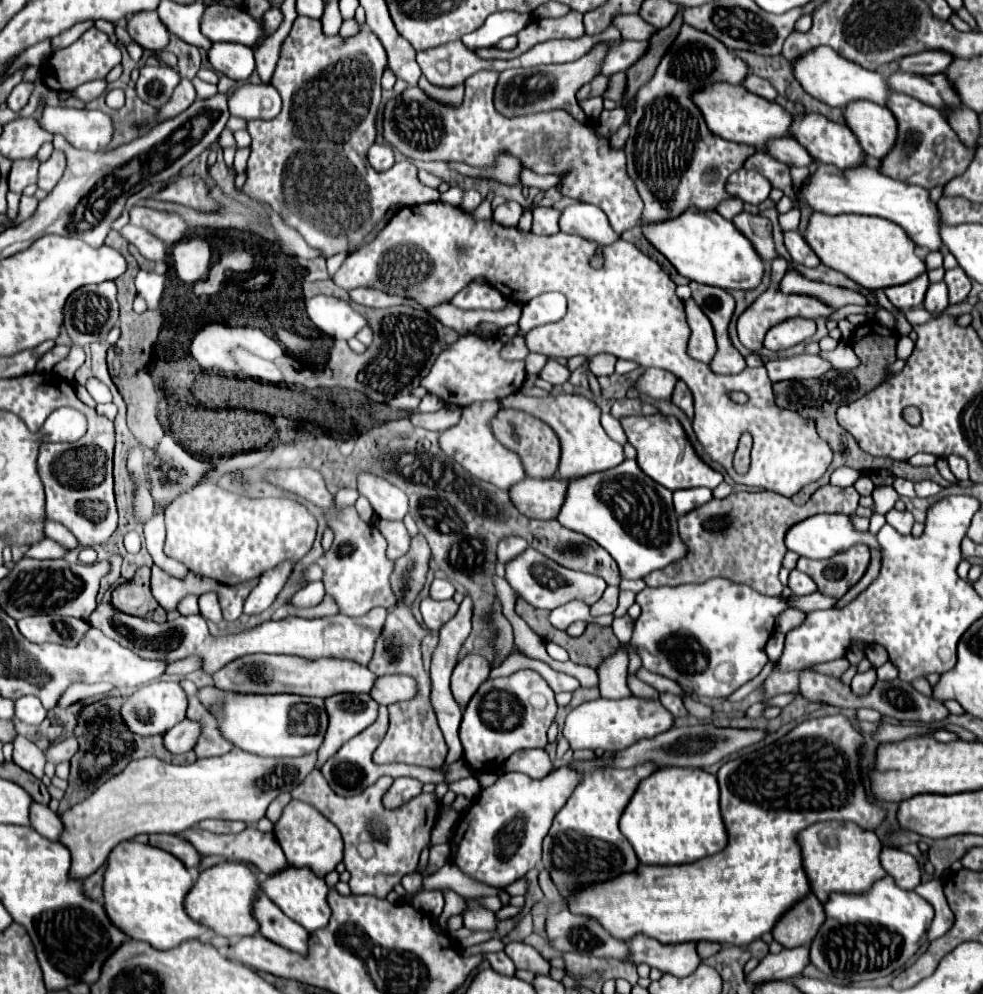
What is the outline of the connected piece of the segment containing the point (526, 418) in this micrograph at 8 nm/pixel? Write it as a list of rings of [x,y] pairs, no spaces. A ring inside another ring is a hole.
[[[499,409],[495,413],[495,417],[491,419],[491,429],[493,429],[493,435],[497,437],[497,441],[501,441],[501,445],[505,445],[507,449],[515,451],[521,457],[527,477],[539,477],[539,479],[543,477],[545,479],[545,477],[553,477],[557,473],[561,449],[559,449],[559,439],[549,425],[545,425],[537,417],[527,415],[523,411]]]

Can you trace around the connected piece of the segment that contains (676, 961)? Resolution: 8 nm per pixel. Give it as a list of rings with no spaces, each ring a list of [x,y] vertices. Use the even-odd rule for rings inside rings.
[[[637,935],[631,941],[631,961],[633,963],[647,963],[649,967],[657,967],[663,973],[671,973],[675,977],[691,975],[701,957],[697,953],[697,943],[679,943],[679,945],[663,945],[649,937]]]

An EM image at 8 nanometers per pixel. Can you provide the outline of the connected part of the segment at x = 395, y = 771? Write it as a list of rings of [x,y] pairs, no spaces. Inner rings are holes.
[[[379,707],[379,715],[377,715],[377,721],[361,731],[357,737],[353,737],[351,741],[347,741],[321,769],[323,777],[327,779],[327,783],[331,785],[331,789],[337,793],[337,795],[357,795],[359,791],[363,791],[365,787],[373,785],[379,777],[383,775],[391,775],[391,777],[401,777],[401,775],[407,775],[407,777],[415,777],[419,779],[421,783],[441,783],[445,781],[445,769],[439,767],[439,769],[425,769],[425,767],[383,767],[383,765],[373,765],[371,761],[371,755],[373,751],[377,749],[379,741],[385,737],[387,733],[387,727],[389,727],[389,717],[387,717],[387,707]]]

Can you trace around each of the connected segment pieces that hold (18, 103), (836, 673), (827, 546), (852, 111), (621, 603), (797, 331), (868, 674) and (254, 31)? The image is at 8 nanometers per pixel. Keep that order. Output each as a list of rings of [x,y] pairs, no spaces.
[[[21,81],[19,85],[15,85],[13,91],[11,91],[11,95],[9,95],[9,99],[7,99],[9,109],[13,109],[13,111],[23,109],[27,105],[29,97],[31,97],[33,87],[35,87],[35,83],[27,83],[27,81]]]
[[[837,659],[837,661],[829,661],[829,663],[823,663],[823,665],[815,665],[817,671],[821,673],[827,673],[827,675],[833,675],[833,677],[841,677],[843,671],[849,667],[849,661],[847,659]]]
[[[813,515],[813,517],[807,517],[805,521],[799,521],[797,525],[793,525],[793,529],[789,529],[789,533],[785,535],[787,549],[795,551],[797,555],[807,557],[807,559],[829,559],[841,551],[847,551],[855,543],[873,545],[873,541],[875,541],[875,537],[871,533],[855,531],[851,527],[851,521],[847,515]]]
[[[853,101],[849,109],[843,109],[843,117],[865,153],[877,159],[889,153],[897,137],[897,121],[889,109],[871,101]]]
[[[621,591],[618,599],[617,609],[614,611],[614,618],[624,616],[633,603],[635,603],[636,595],[631,591]]]
[[[807,317],[785,319],[785,321],[773,325],[773,329],[767,331],[763,347],[771,349],[771,351],[793,347],[793,345],[805,341],[807,337],[811,337],[815,333],[815,329],[817,327],[815,327],[813,319],[807,319]]]
[[[871,667],[869,671],[865,671],[865,673],[857,673],[855,677],[853,677],[853,689],[857,691],[857,693],[863,693],[863,691],[867,691],[873,683],[875,683],[875,667]]]
[[[209,3],[205,17],[201,17],[201,33],[213,43],[231,41],[251,47],[261,37],[261,25],[247,11],[223,3]]]

